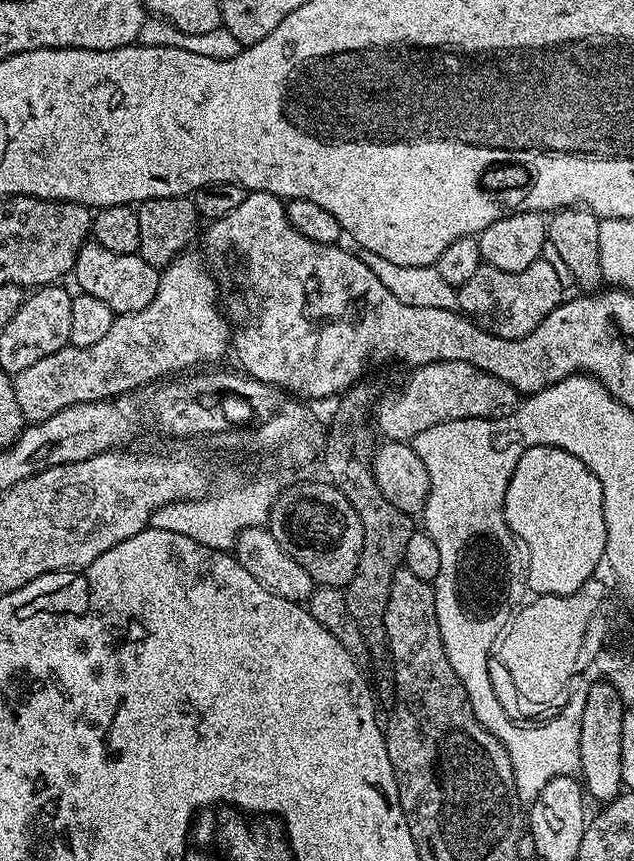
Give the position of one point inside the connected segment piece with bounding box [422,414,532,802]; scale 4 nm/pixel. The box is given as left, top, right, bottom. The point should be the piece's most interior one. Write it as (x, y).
(481, 574)

